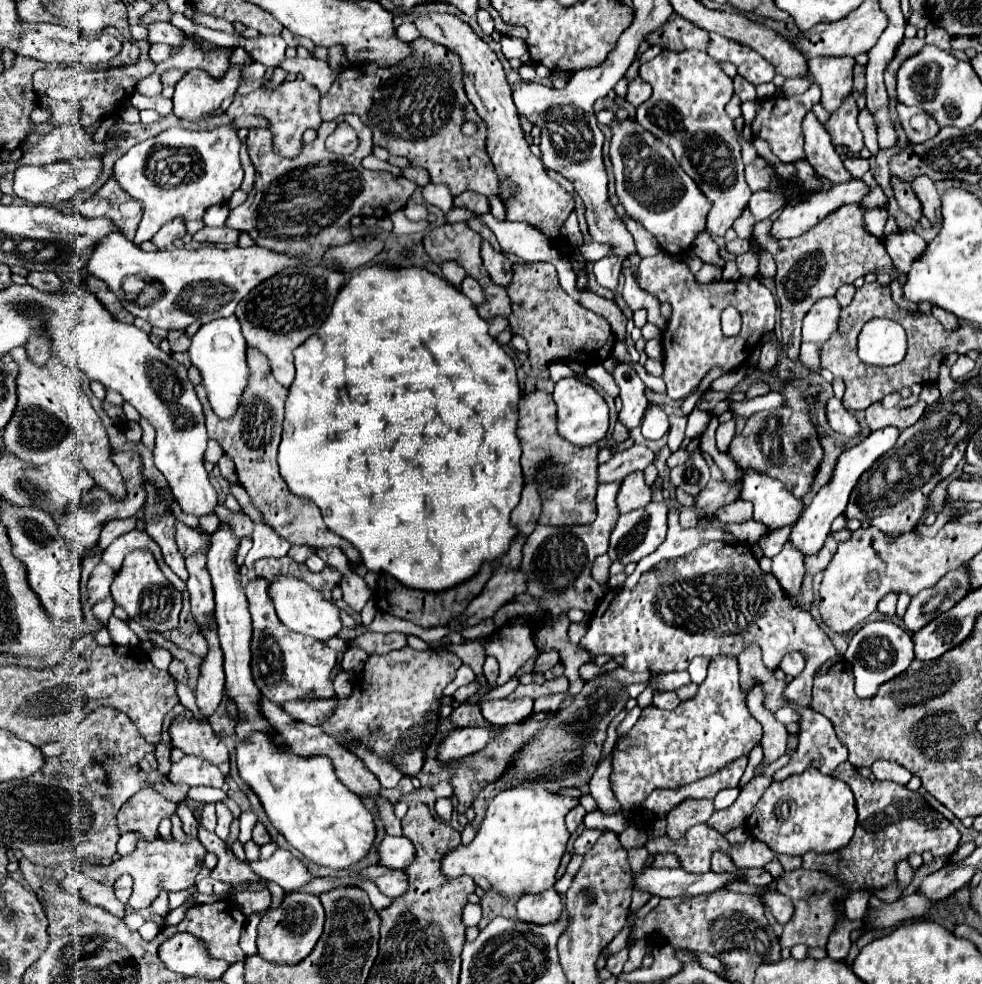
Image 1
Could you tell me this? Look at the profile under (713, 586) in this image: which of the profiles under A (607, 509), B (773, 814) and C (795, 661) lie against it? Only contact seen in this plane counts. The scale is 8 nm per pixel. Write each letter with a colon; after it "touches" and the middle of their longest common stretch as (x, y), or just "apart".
A: touches (599, 601)
B: touches (802, 772)
C: touches (803, 658)

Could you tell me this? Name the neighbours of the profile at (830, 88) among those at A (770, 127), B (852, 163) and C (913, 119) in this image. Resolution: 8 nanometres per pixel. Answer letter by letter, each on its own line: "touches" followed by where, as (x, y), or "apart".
A: touches (819, 88)
B: apart
C: apart

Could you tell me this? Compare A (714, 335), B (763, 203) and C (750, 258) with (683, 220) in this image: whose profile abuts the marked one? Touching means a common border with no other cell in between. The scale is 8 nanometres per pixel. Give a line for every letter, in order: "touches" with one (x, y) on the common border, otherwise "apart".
A: touches (667, 252)
B: apart
C: apart

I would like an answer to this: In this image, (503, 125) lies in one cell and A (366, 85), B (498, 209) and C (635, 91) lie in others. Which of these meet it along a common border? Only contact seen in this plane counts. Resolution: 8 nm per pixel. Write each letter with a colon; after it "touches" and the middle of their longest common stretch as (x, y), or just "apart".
A: touches (471, 104)
B: touches (503, 206)
C: apart

